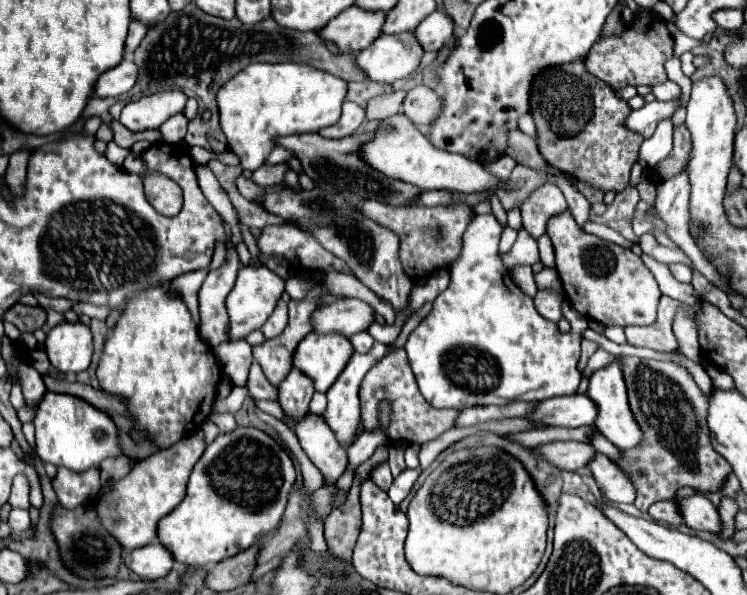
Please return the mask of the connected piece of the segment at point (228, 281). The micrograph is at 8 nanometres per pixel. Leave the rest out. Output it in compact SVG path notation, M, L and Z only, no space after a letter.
M227 242L227 262L211 270L199 290L199 336L215 348L227 340L227 310L225 300L235 286L239 256L231 242Z

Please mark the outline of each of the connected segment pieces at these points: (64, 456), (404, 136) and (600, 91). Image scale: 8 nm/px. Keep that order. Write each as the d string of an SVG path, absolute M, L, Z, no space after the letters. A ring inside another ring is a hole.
M47 392L39 404L35 424L35 454L53 466L71 468L73 472L87 472L99 468L105 458L123 456L119 428L111 416L87 400L71 394Z
M403 114L391 116L381 122L381 130L375 130L375 138L363 148L363 158L385 176L411 182L421 190L451 190L471 194L487 188L497 190L501 186L509 186L509 182L499 182L495 176L491 176L479 162L471 162L463 154L433 146L429 138L423 136L417 126L411 124L411 120L407 120L407 116ZM387 126L393 126L393 130L389 130Z
M585 60L541 70L531 84L529 114L537 126L537 146L545 160L603 190L623 190L629 184L633 164L639 160L643 136L625 126L631 106L617 92L587 72Z

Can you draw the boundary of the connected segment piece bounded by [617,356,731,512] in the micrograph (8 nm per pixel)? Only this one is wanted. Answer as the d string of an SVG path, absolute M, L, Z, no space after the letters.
M623 358L621 360L631 410L635 412L635 420L643 428L647 436L647 444L643 448L635 448L635 452L623 452L623 458L617 462L621 468L631 472L631 480L635 480L637 500L635 506L641 512L647 512L651 504L659 500L671 500L675 490L681 486L691 486L701 492L717 490L727 474L731 474L731 466L719 452L715 452L707 428L707 396L695 384L685 368L673 362L645 360L645 358Z

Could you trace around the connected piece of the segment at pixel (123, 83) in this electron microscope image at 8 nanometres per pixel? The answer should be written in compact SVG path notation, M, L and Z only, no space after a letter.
M123 60L121 64L117 64L115 68L103 72L99 76L99 80L95 82L95 88L93 88L93 94L99 96L99 98L105 98L105 96L119 96L119 94L125 94L133 88L137 80L137 70L135 70L135 64L131 60Z

